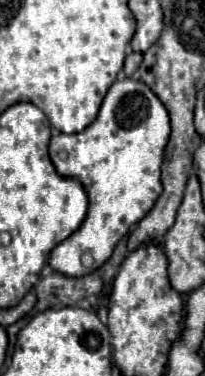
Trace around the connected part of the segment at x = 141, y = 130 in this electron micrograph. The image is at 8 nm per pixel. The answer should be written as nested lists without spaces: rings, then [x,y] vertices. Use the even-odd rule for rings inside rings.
[[[119,78],[107,90],[103,104],[99,108],[97,118],[77,134],[57,134],[49,142],[49,156],[61,176],[77,178],[89,196],[89,208],[83,224],[75,230],[67,240],[53,248],[49,256],[49,266],[67,274],[67,276],[84,276],[93,272],[107,262],[115,244],[129,232],[133,224],[137,224],[155,204],[161,194],[161,162],[163,150],[169,138],[169,114],[157,94],[141,80],[135,78]]]

